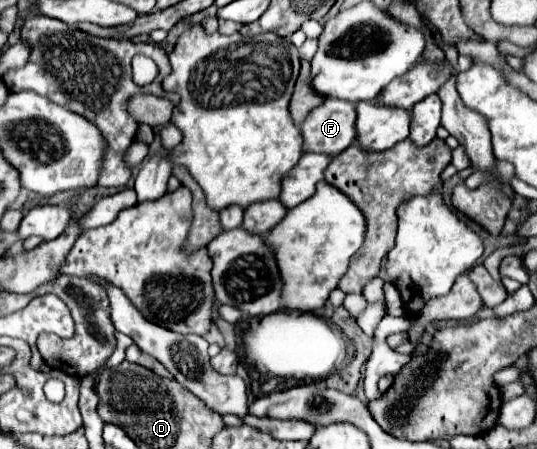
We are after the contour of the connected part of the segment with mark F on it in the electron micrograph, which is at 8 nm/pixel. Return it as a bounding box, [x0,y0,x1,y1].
[302,98,356,156]

